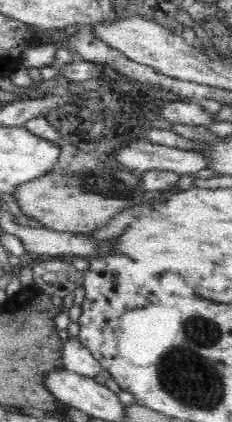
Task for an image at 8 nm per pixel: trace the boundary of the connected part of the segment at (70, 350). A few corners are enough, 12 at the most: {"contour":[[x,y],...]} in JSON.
{"contour":[[79,336],[64,344],[67,369],[91,378],[103,369]]}

